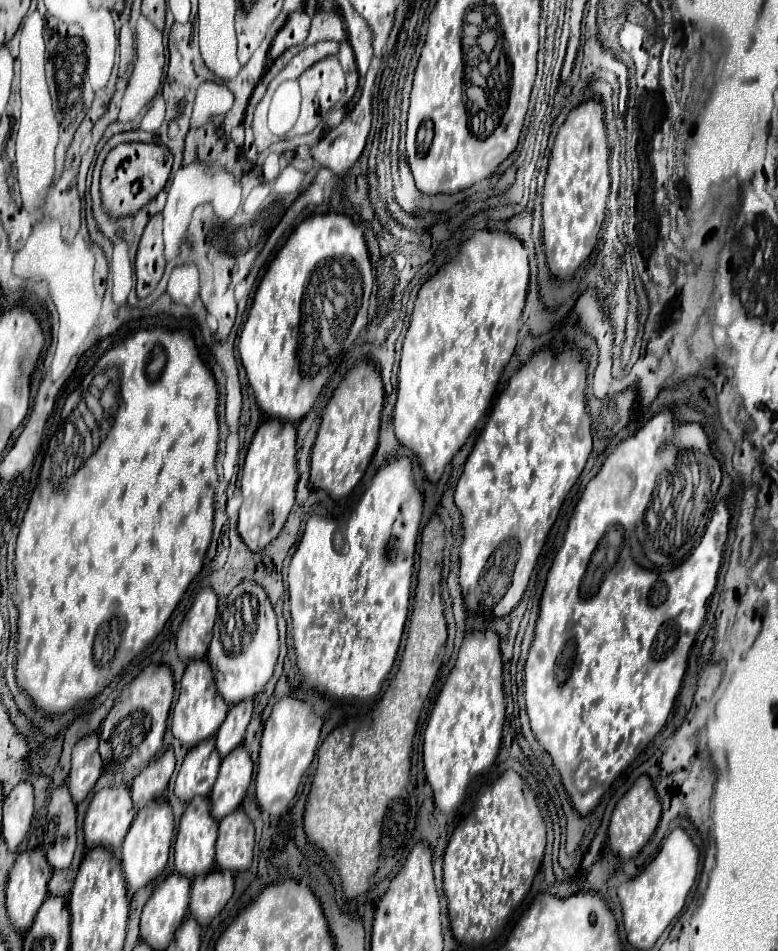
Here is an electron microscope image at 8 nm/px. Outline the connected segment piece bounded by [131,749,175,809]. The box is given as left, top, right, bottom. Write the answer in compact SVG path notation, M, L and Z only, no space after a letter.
M167 749L161 757L151 761L135 779L131 785L131 799L135 809L145 807L147 803L159 799L163 791L169 785L169 779L175 771L175 755L173 749Z

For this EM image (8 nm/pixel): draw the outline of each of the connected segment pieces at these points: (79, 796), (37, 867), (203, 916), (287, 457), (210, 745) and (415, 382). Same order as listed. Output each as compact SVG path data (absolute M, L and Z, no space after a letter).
M87 735L73 747L73 761L69 771L69 791L75 803L81 803L101 775L101 757L97 751L99 737Z
M41 849L19 853L19 857L17 857L17 861L9 873L9 881L7 881L7 915L9 915L11 925L19 933L29 931L29 927L33 925L33 919L35 919L41 903L47 897L47 883L51 879L51 873L53 871L47 865L45 853Z
M211 871L199 875L191 887L189 913L199 925L209 925L227 905L233 895L233 873L231 871Z
M269 419L257 429L241 473L241 493L243 505L239 509L237 531L251 551L265 549L283 529L287 515L295 503L295 485L299 479L297 473L297 443L295 443L295 425L289 421Z
M215 739L201 741L197 747L193 747L187 755L185 761L177 773L175 781L175 795L183 801L189 803L193 797L207 797L217 773L219 773L221 757L215 749Z
M477 231L463 243L459 255L445 263L419 289L401 351L393 427L399 443L419 457L425 477L433 483L439 481L445 465L451 463L453 455L465 445L491 403L501 371L509 363L517 345L527 283L529 261L521 241L501 231Z

